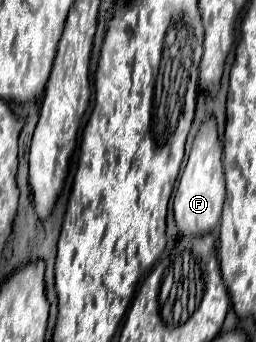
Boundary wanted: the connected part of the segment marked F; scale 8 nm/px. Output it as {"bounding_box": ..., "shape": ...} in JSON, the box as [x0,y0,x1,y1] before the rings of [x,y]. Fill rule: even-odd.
{"bounding_box":[173,118,225,236],"shape":[[[213,118],[205,120],[195,142],[191,148],[189,162],[181,174],[175,198],[173,198],[173,212],[177,228],[183,236],[201,236],[215,230],[215,226],[221,220],[221,210],[225,202],[225,174],[223,174],[223,162],[221,162],[223,146],[219,142],[217,124]]]}

